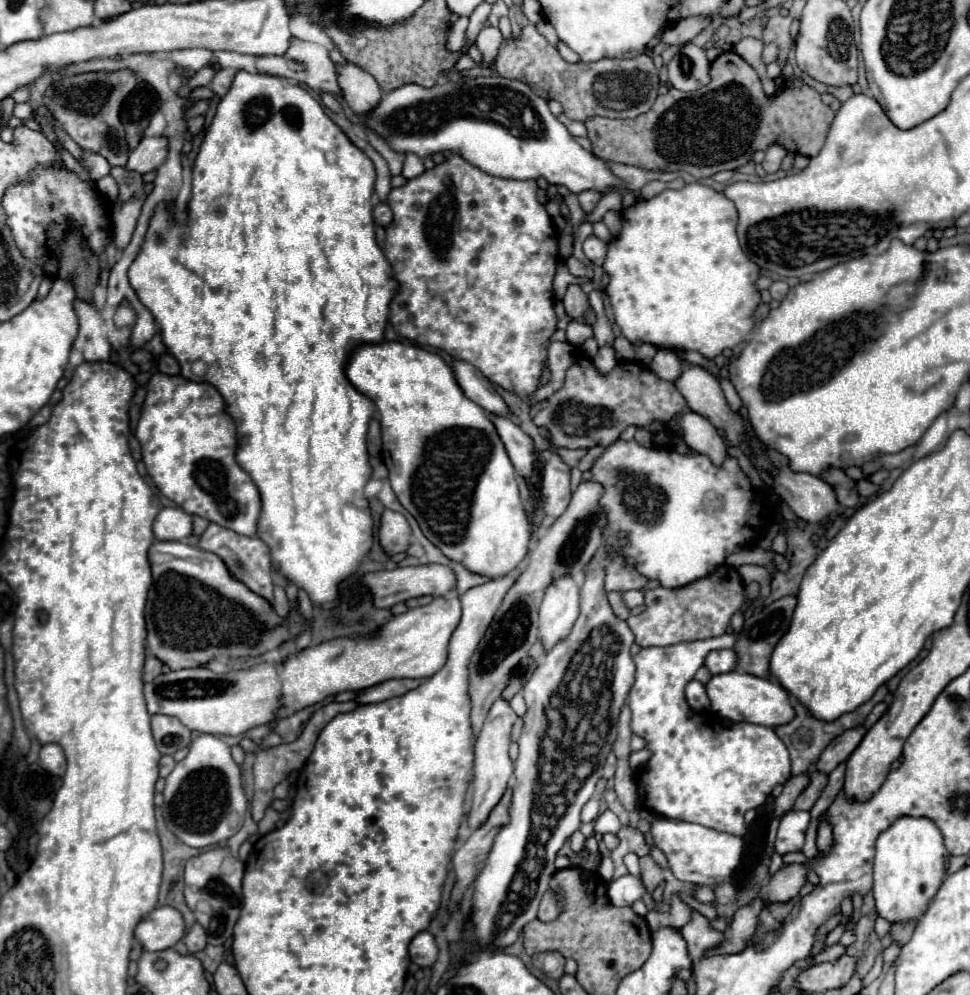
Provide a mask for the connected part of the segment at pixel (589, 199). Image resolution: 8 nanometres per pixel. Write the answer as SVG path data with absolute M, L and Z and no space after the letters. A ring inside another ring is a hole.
M583 191L583 193L579 193L579 203L581 203L585 213L593 211L593 207L599 203L599 199L601 199L599 191Z

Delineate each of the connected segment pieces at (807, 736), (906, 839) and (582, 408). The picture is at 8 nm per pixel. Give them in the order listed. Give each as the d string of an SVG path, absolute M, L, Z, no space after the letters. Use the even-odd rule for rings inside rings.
M791 697L791 703L793 703L795 713L797 713L795 719L793 719L789 725L775 727L775 733L777 733L777 737L787 745L787 749L789 749L791 765L793 765L793 775L805 773L805 771L809 769L809 765L819 759L821 751L829 745L829 741L833 741L837 735L841 735L843 731L853 729L853 727L859 727L859 725L865 723L865 717L863 717L859 711L845 713L845 715L841 715L841 717L835 719L835 721L819 721L819 719L815 719L815 717L809 713L809 709L807 709L801 701L797 701L795 697Z
M901 817L887 831L883 831L877 839L875 861L873 861L873 897L877 915L887 919L889 923L909 923L925 915L929 901L935 897L947 875L949 853L943 845L943 835L931 819L925 817Z
M579 357L573 367L569 367L565 385L553 393L549 405L535 415L535 425L545 427L557 447L607 447L617 441L625 427L647 427L653 421L667 425L685 409L685 405L687 403L683 403L683 395L673 387L673 383L659 379L641 363L619 363L611 373L601 375L587 357Z

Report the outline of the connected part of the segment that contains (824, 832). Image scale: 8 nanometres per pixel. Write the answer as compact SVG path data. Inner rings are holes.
M819 823L819 831L817 831L817 849L819 849L819 851L827 851L831 845L833 845L831 825Z

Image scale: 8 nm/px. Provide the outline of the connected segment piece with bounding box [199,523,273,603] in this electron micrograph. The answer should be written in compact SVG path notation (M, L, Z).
M209 523L209 527L205 529L205 533L199 539L199 547L205 551L211 551L215 555L219 555L223 559L223 563L227 565L229 573L245 583L253 593L261 595L263 599L267 599L271 603L273 599L273 581L271 581L271 559L267 557L267 545L259 539L259 537L245 537L245 535L237 535L235 531L229 531L217 523Z

